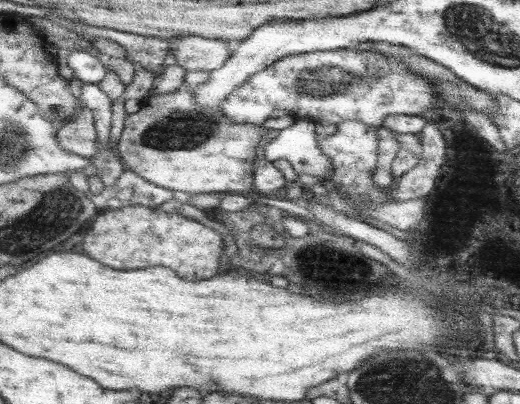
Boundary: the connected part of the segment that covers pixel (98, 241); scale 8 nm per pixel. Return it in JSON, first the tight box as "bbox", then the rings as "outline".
{"bbox":[84,206,224,280],"outline":[[[126,206],[98,216],[86,234],[84,252],[110,268],[148,268],[166,266],[184,280],[206,280],[222,274],[220,258],[224,238],[204,224],[186,216],[148,206]]]}

